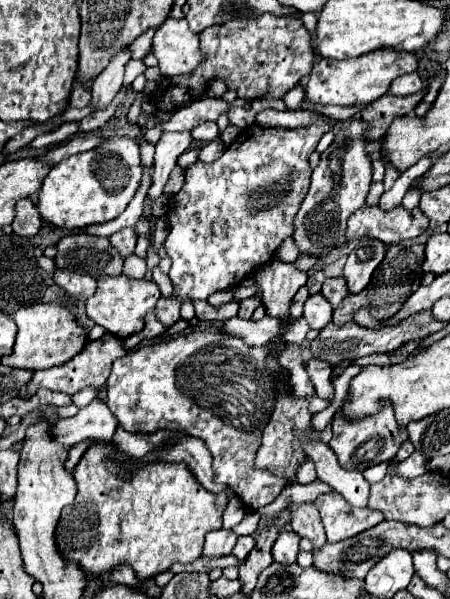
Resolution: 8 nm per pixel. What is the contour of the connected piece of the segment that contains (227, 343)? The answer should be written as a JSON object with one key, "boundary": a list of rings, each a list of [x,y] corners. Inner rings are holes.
{"boundary":[[[215,326],[207,330],[185,332],[177,338],[139,348],[137,352],[129,352],[127,356],[115,360],[111,376],[107,378],[105,404],[111,408],[117,424],[131,434],[175,430],[203,440],[213,456],[215,482],[229,486],[235,496],[239,496],[249,508],[257,510],[271,504],[275,496],[279,496],[281,490],[289,484],[285,478],[279,478],[269,470],[255,468],[255,452],[261,446],[261,434],[271,416],[271,410],[267,410],[267,406],[273,406],[277,390],[275,376],[265,368],[267,356],[267,346],[249,346],[241,338],[229,336]]]}

